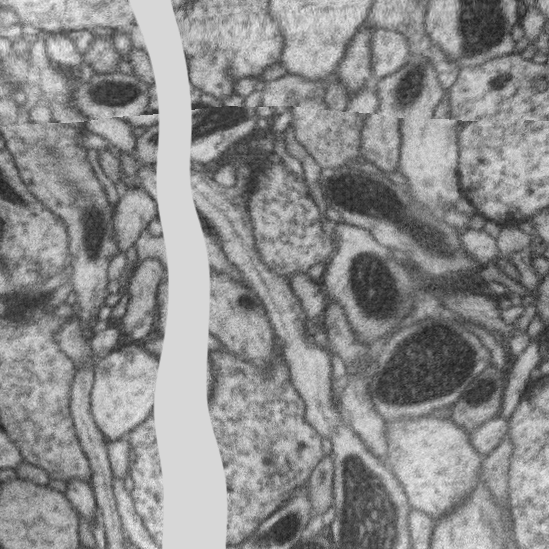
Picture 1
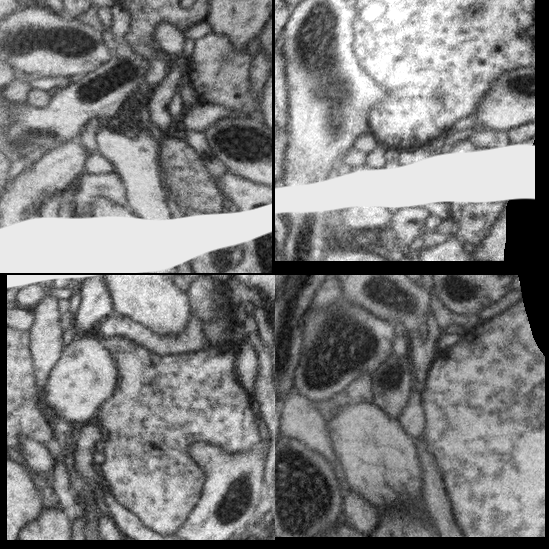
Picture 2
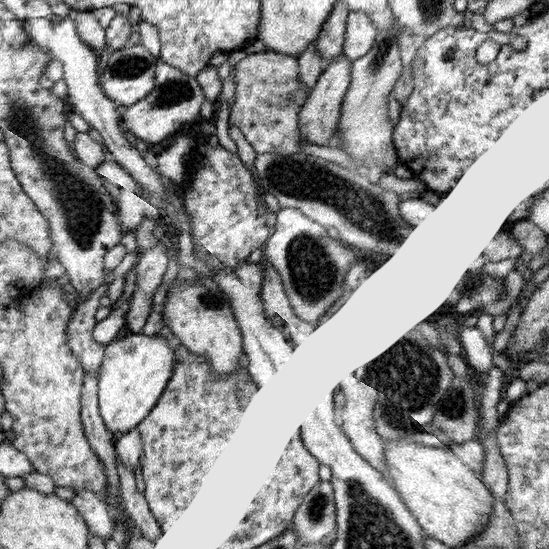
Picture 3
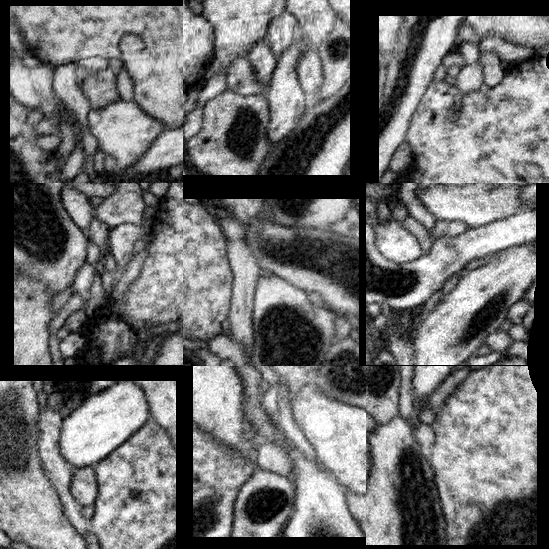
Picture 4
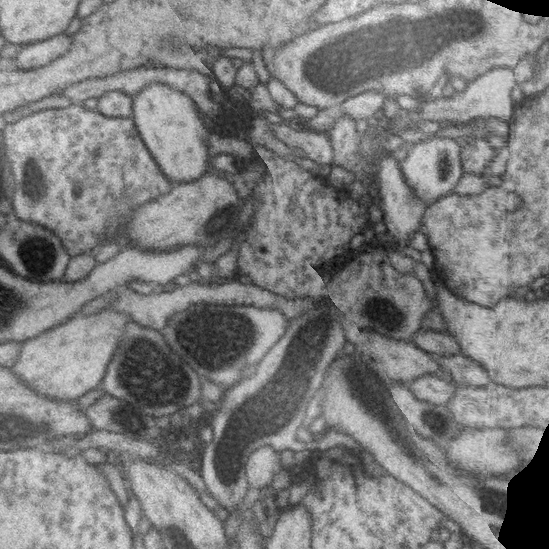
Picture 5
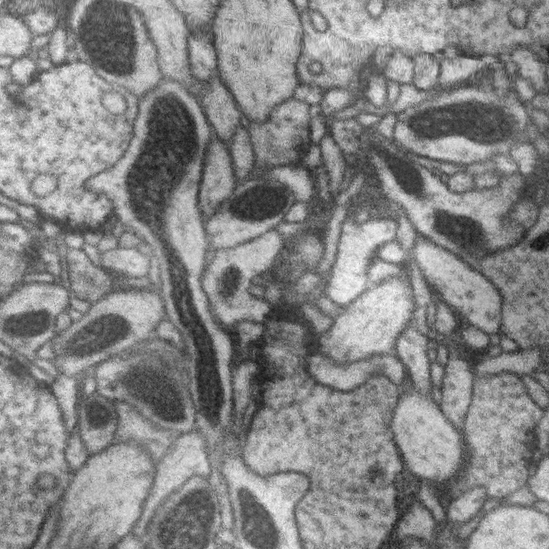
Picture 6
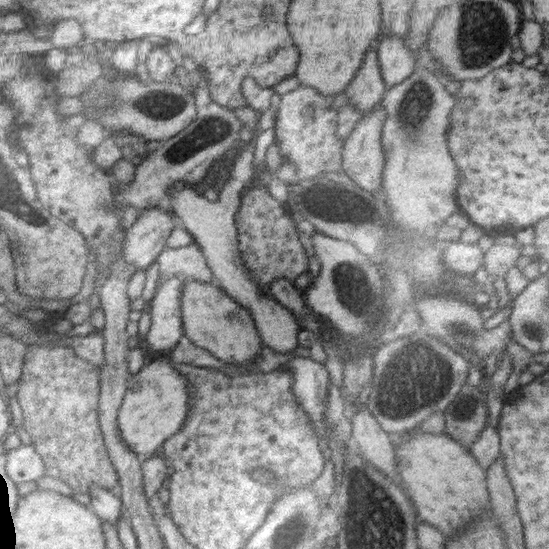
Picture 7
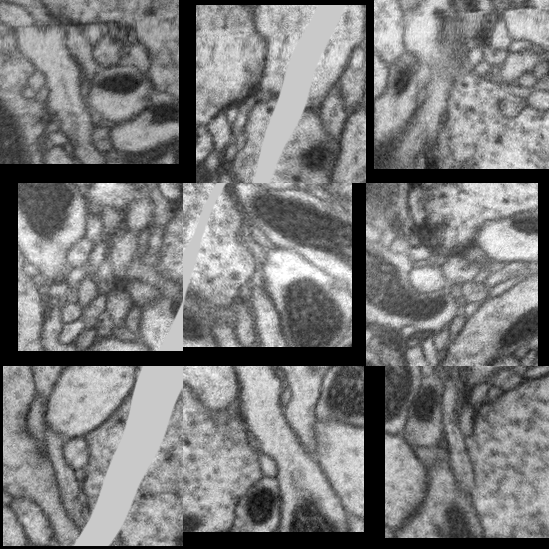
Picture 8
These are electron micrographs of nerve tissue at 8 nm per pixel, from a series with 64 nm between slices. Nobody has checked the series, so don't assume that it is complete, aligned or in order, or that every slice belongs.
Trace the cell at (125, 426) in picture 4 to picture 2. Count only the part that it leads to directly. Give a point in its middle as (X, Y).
(85, 376)

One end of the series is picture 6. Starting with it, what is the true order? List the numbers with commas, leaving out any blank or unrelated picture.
6, 2, 7, 1, 3, 8, 5, 4

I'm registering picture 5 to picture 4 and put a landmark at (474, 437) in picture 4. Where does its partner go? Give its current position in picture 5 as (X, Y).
(58, 498)

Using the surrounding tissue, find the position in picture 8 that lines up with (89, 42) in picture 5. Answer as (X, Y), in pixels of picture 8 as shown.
(21, 485)

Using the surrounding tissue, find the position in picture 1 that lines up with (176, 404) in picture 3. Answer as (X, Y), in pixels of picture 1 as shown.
(224, 410)

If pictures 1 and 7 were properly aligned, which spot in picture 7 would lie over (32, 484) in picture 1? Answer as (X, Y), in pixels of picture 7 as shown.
(55, 500)

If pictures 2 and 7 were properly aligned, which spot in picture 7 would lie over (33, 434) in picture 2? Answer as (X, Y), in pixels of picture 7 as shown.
(97, 473)

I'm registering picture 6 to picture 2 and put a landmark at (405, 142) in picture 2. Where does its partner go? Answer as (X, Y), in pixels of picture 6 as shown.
(78, 225)

